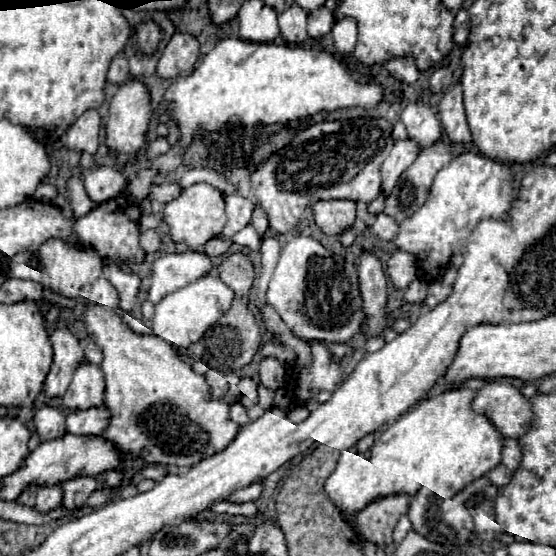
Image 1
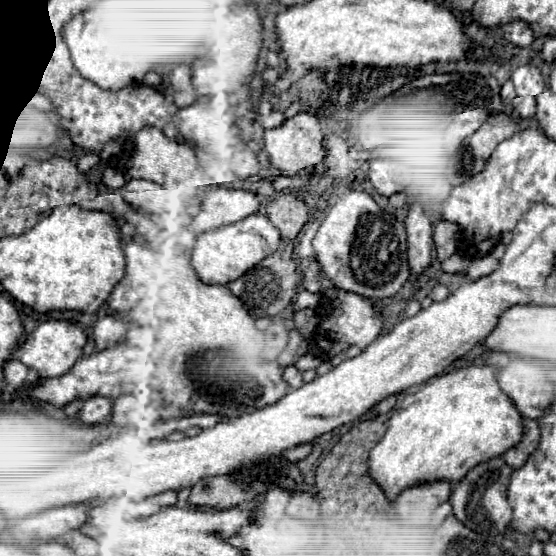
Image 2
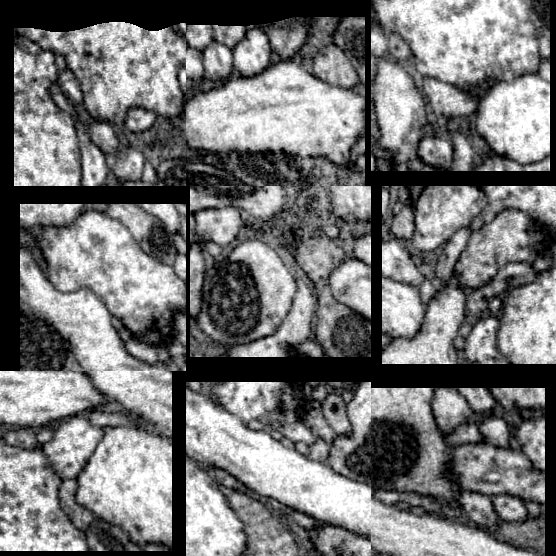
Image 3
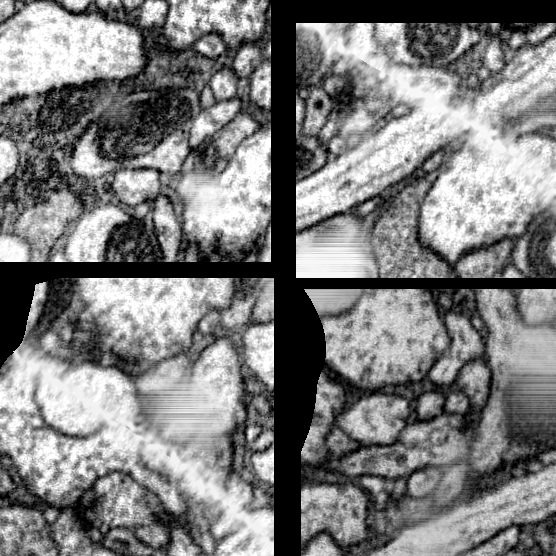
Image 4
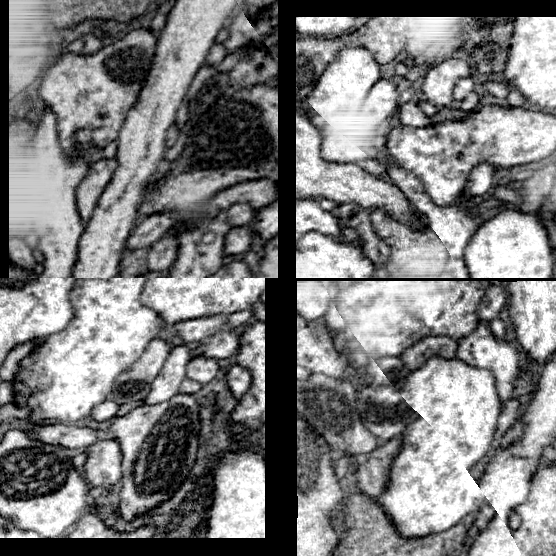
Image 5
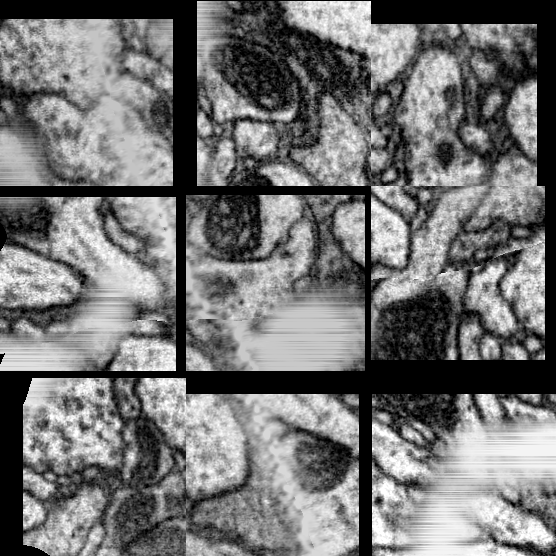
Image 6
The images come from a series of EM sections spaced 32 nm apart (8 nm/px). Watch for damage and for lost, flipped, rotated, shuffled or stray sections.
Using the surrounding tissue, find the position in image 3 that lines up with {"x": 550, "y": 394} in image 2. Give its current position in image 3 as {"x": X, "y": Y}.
{"x": 45, "y": 455}

